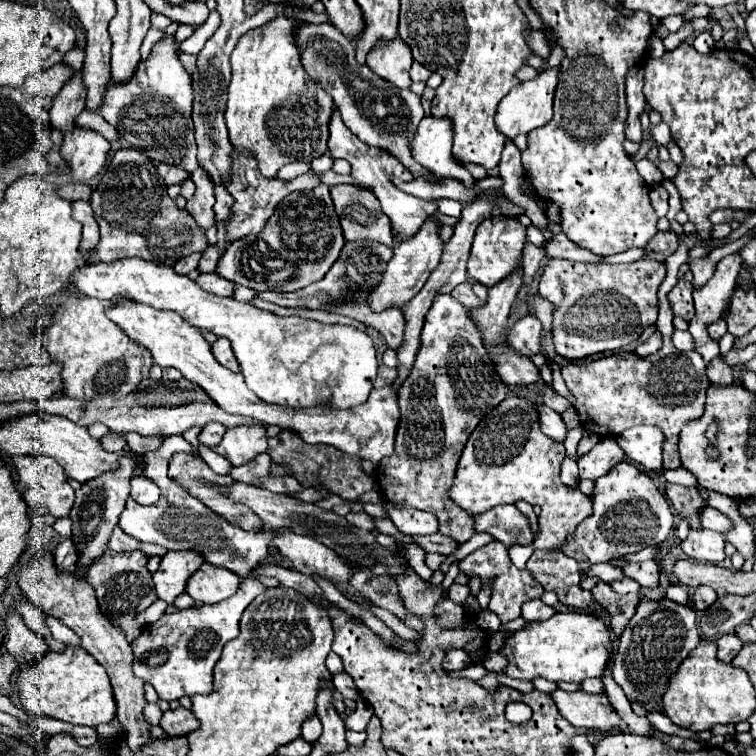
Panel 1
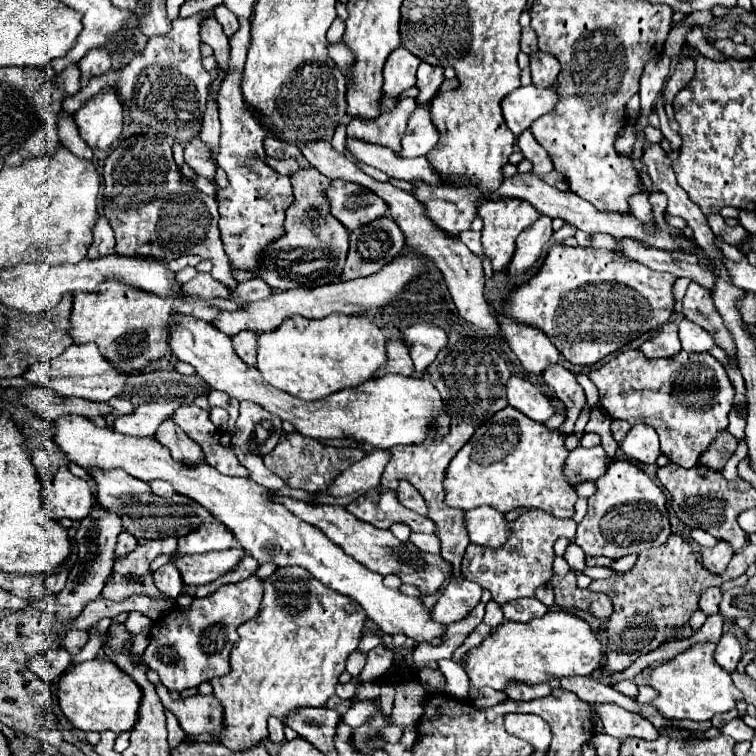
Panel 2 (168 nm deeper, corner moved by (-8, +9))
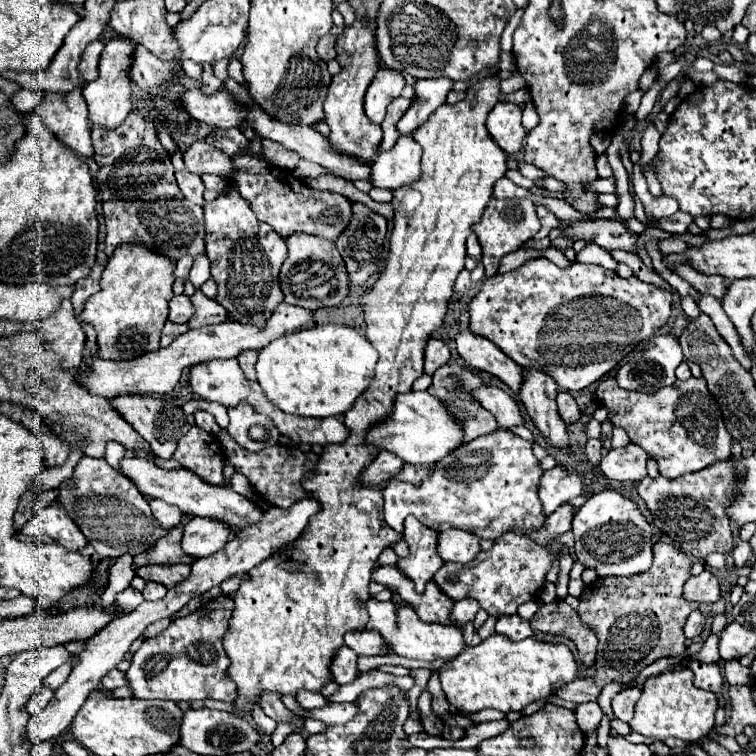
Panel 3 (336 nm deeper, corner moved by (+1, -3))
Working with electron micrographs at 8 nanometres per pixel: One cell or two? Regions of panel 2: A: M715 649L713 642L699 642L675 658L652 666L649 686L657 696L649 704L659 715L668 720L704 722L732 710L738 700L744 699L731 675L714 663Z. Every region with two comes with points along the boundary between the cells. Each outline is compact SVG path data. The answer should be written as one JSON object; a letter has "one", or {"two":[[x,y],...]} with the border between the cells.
{"A":"one"}

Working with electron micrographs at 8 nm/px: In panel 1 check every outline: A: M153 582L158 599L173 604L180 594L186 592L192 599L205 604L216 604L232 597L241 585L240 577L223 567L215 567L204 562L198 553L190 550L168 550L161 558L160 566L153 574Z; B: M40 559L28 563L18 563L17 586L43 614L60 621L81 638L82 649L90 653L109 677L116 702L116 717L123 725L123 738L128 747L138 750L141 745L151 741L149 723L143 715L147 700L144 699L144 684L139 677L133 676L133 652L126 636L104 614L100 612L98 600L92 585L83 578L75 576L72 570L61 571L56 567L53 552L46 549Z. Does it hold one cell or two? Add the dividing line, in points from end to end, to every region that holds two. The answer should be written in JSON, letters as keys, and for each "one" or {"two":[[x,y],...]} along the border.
{"A":{"two":[[204,562],[187,579],[185,591]]},"B":"one"}

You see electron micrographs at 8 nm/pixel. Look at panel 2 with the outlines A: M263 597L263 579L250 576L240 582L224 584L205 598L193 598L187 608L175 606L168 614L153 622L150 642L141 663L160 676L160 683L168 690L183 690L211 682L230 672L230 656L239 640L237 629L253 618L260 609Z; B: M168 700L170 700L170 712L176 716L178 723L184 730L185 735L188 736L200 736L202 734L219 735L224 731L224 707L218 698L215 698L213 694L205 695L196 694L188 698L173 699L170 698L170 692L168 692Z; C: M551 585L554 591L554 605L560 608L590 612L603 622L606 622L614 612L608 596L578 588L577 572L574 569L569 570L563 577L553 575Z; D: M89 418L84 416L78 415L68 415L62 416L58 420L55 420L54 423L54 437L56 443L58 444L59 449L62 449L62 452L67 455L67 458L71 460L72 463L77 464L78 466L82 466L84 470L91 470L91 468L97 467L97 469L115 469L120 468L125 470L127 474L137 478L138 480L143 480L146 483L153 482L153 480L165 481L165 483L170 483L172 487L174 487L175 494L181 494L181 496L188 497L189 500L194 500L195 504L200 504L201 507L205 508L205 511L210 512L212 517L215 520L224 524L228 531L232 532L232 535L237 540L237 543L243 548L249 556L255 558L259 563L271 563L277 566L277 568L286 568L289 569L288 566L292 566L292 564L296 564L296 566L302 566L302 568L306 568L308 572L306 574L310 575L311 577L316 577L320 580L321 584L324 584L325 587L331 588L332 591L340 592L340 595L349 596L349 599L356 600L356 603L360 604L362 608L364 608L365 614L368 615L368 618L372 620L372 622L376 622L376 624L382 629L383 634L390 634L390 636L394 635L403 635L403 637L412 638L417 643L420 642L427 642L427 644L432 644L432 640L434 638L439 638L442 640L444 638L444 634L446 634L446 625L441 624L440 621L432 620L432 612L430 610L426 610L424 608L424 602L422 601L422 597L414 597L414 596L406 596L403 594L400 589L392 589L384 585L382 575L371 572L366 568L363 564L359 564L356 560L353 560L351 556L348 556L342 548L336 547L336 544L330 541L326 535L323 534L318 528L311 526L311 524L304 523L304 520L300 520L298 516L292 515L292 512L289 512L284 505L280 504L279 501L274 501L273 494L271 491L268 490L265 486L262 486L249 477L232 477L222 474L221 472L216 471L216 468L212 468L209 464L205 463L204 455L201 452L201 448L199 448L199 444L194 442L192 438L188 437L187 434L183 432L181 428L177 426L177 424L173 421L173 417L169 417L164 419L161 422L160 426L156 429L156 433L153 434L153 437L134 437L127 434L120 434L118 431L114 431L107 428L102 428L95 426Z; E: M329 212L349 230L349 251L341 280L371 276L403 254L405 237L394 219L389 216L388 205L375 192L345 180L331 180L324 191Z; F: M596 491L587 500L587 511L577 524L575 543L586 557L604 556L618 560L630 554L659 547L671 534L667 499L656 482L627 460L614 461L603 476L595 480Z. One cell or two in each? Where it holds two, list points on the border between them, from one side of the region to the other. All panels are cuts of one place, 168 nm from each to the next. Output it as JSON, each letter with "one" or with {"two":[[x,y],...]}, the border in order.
{"A":"one","B":"one","C":"one","D":{"two":[[152,437],[161,443],[177,461],[191,464],[204,463]]},"E":{"two":[[388,215],[379,215],[349,231]]},"F":"one"}

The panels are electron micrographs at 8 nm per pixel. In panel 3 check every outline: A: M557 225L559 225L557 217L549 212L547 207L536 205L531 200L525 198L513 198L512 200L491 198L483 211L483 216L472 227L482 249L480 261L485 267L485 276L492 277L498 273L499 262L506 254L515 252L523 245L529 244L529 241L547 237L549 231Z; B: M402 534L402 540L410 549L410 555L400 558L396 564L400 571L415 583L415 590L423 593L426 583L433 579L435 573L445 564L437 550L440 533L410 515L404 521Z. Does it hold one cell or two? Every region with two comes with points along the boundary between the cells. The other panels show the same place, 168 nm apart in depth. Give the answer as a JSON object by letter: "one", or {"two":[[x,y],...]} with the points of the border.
{"A":{"two":[[536,205],[535,213],[540,227],[530,240]]},"B":"one"}

